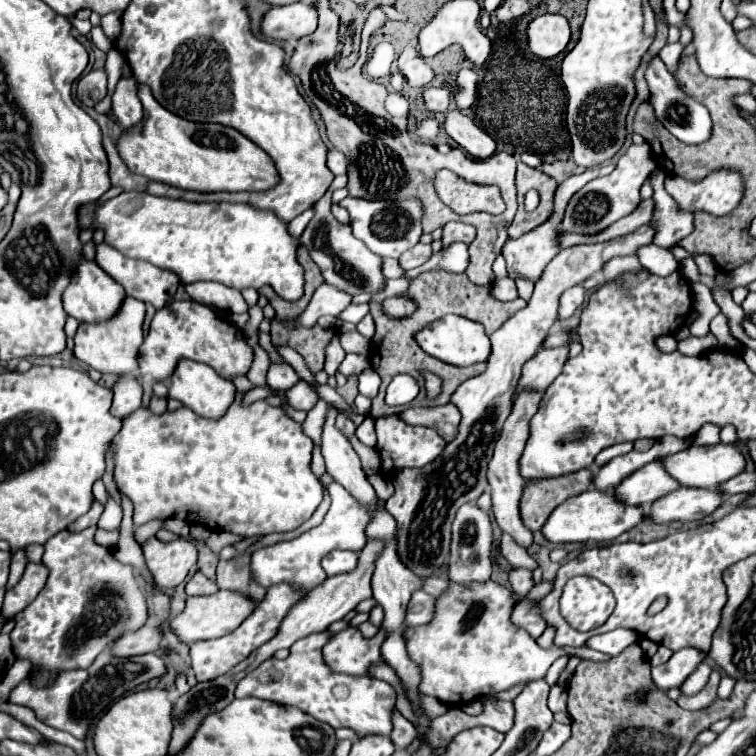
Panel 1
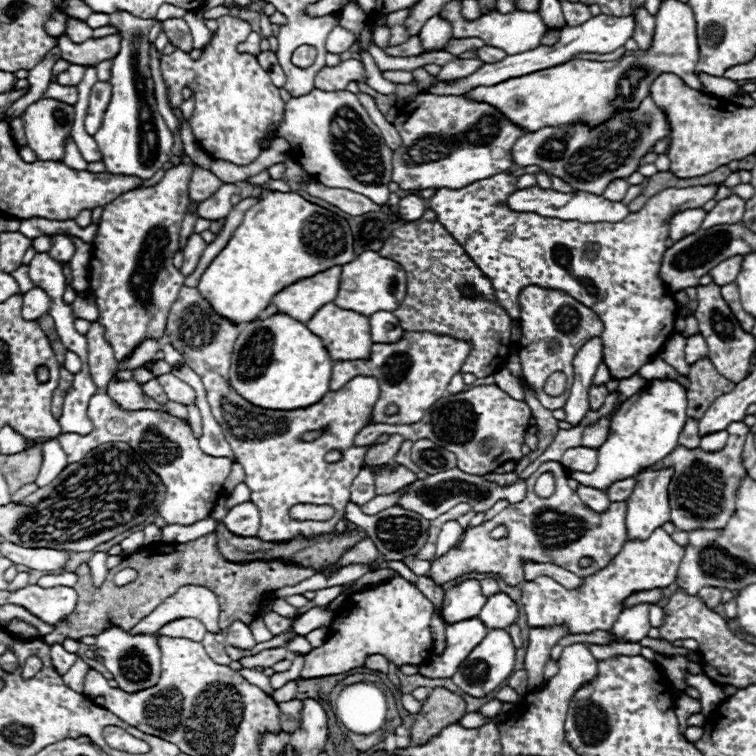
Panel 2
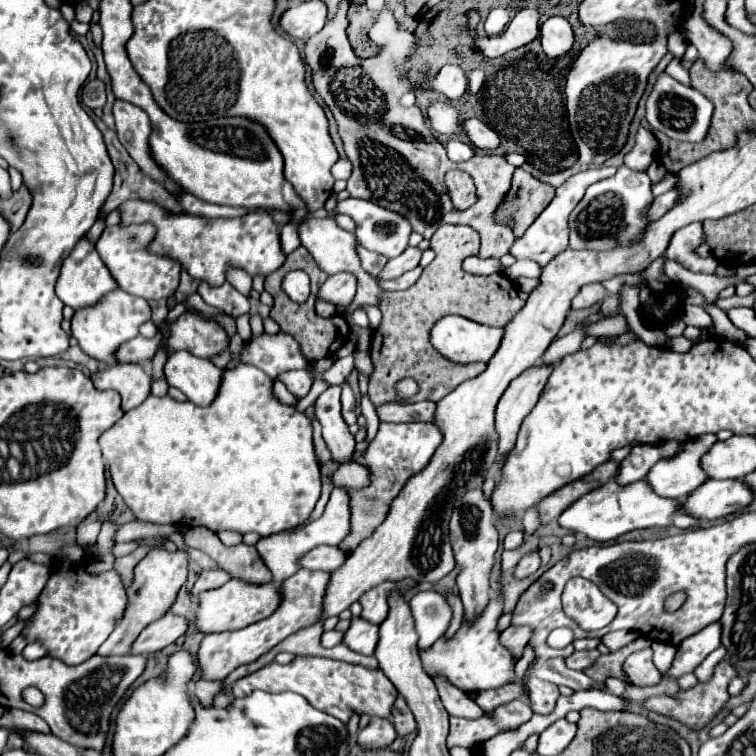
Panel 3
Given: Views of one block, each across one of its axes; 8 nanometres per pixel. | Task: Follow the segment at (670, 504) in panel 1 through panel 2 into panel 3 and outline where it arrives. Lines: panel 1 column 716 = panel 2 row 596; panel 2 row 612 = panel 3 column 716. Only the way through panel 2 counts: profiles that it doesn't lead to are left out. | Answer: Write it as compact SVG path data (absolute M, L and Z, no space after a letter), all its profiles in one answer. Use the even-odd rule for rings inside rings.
M708 480L684 500L684 510L700 520L714 520L744 510L752 500L744 480Z

